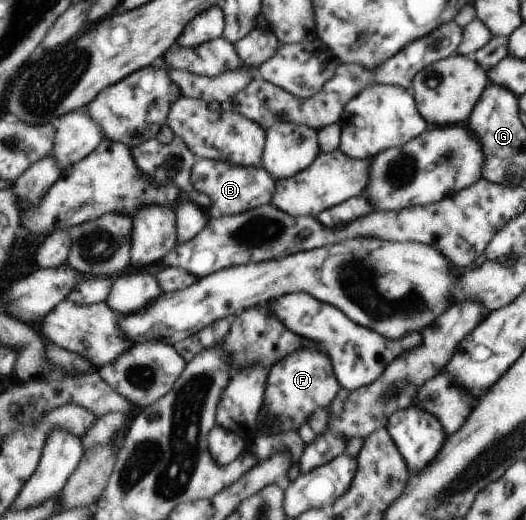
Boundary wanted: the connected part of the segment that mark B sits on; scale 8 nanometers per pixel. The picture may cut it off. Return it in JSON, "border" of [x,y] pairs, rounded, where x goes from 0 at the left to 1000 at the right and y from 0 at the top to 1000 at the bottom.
{"border":[[[378,304],[369,321],[365,321],[363,346],[373,367],[399,381],[401,396],[395,404],[399,417],[407,421],[414,421],[414,417],[424,413],[464,410],[464,406],[487,402],[487,398],[496,394],[513,394],[519,375],[525,371],[525,346],[496,317],[494,321],[456,321],[456,317],[441,317],[441,313],[426,313],[426,310]]]}

